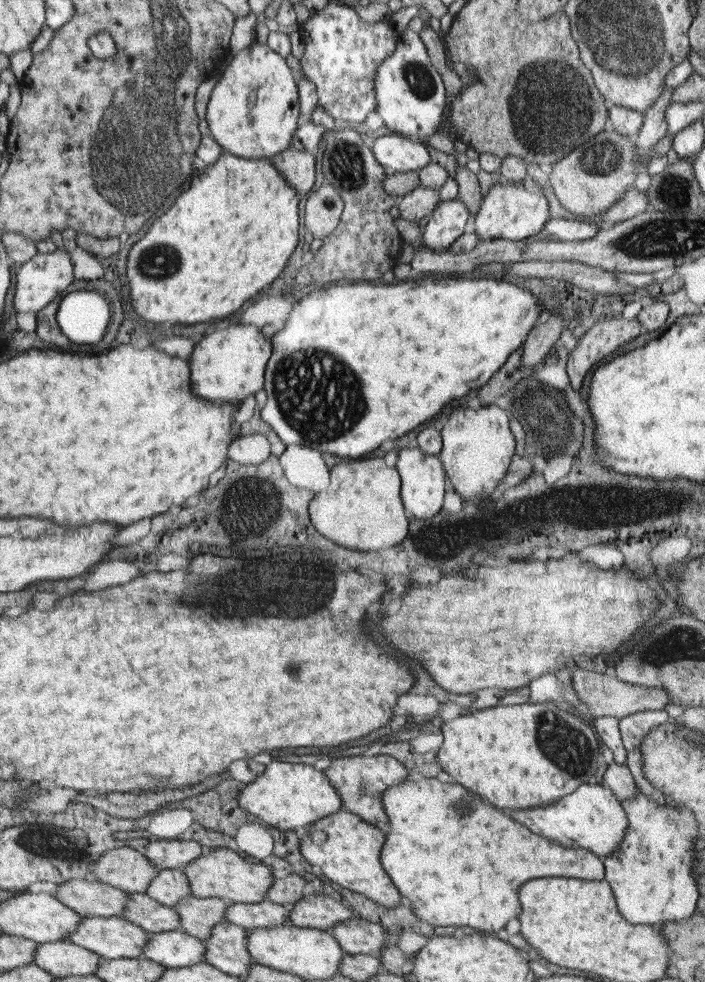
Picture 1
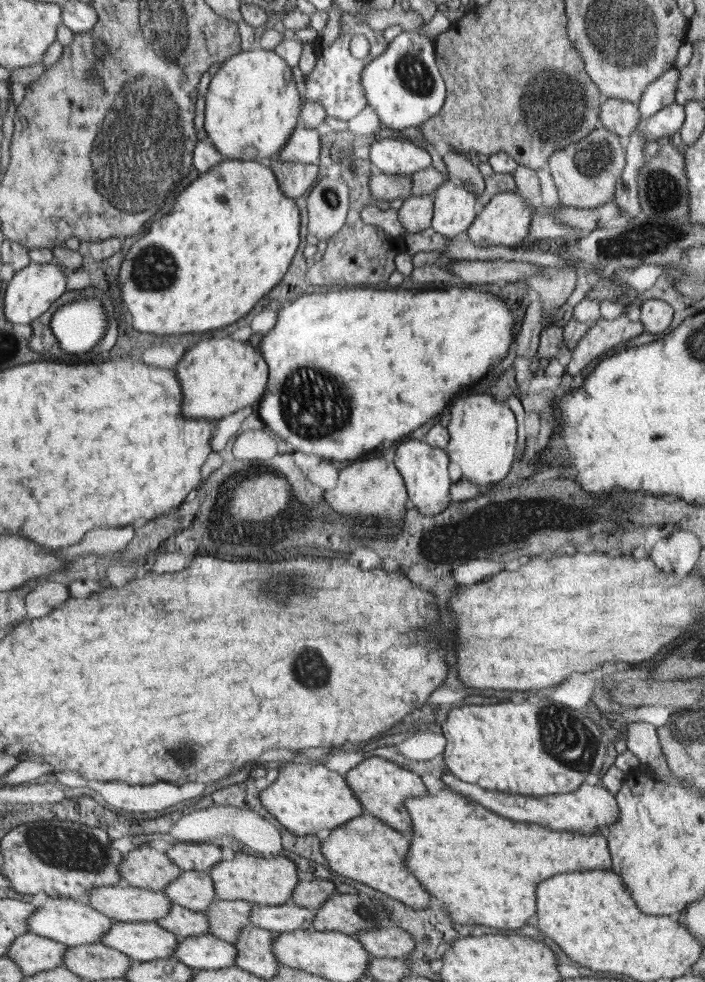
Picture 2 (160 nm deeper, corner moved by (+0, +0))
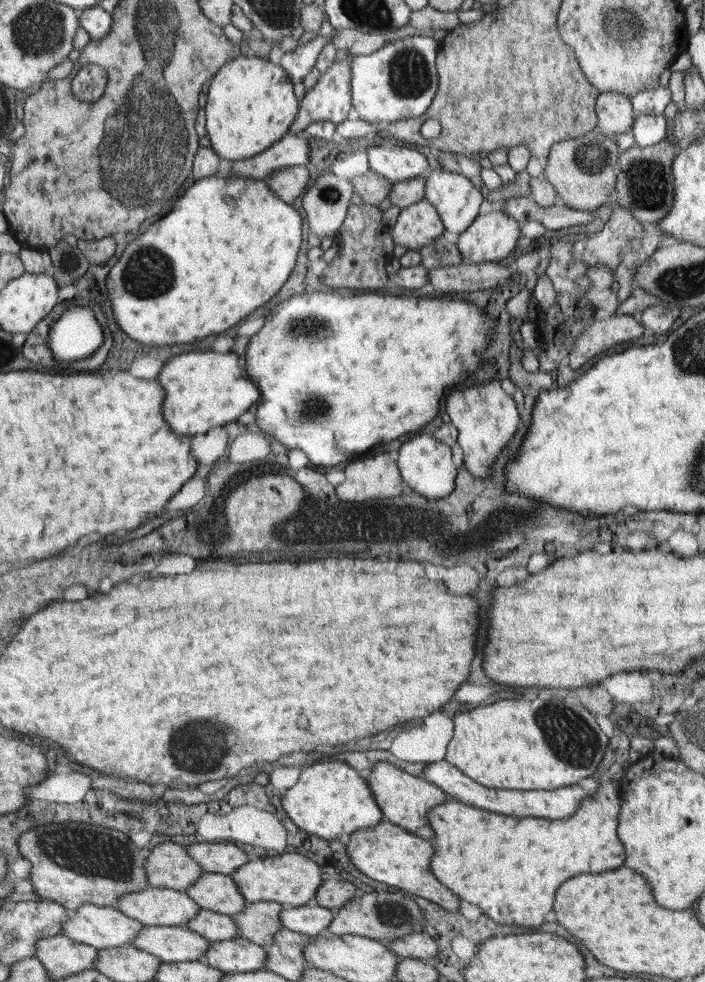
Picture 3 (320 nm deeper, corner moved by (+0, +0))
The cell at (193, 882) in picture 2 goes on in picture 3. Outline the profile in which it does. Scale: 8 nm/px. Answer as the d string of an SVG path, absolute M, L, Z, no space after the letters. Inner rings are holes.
M203 873L185 890L204 910L226 913L231 917L247 908L247 900L230 875Z

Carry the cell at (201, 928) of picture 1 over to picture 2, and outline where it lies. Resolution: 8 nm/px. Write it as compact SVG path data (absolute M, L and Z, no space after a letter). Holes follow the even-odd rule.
M218 898L203 913L209 918L209 934L234 944L241 931L250 925L251 912L256 904L247 900L222 900Z

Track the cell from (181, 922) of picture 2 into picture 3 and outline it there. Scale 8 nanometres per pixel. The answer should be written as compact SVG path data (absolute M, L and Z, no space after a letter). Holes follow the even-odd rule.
M201 909L185 926L211 941L236 939L239 936L237 922L226 913Z

